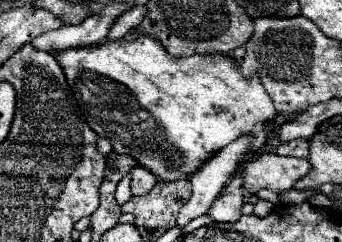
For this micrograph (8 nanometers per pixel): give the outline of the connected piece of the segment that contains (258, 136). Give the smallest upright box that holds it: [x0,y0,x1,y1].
[55,36,277,222]

